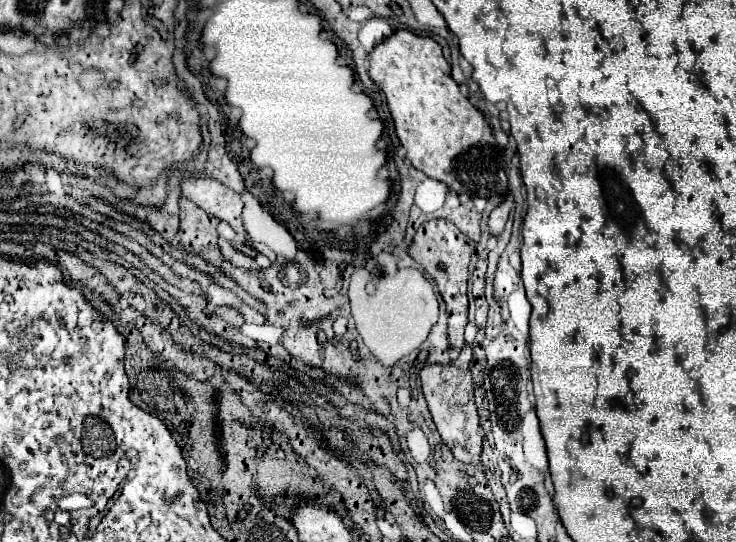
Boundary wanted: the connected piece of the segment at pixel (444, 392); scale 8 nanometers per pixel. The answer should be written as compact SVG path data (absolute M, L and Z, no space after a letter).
M466 343L460 357L448 365L430 365L420 371L422 379L422 391L428 403L428 409L432 413L432 419L436 423L438 433L442 435L442 441L450 447L452 455L470 465L480 465L482 455L482 435L474 405L474 387L472 387L472 375L470 375L470 359L472 359L472 345Z

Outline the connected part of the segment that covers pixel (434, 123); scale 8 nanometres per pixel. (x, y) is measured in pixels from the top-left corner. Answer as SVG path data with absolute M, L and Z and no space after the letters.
M398 29L374 47L370 55L370 77L386 93L396 135L412 165L424 175L446 183L458 195L468 195L468 187L460 183L452 159L460 151L468 155L472 147L492 147L494 135L484 115L460 93L458 83L450 75L450 65L442 55L442 47L432 37Z

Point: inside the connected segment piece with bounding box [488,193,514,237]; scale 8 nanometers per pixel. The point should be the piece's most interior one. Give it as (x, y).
(498, 217)

